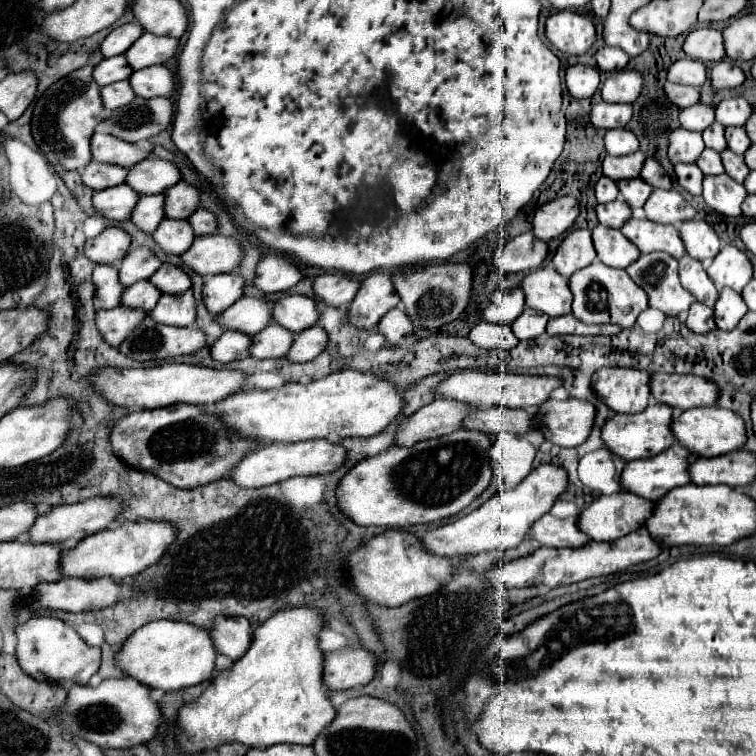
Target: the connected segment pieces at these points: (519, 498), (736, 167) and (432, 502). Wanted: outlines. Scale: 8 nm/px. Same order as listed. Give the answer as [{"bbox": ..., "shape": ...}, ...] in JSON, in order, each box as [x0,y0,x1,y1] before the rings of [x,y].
[{"bbox":[423,465,567,557],"shape":[[[541,465],[533,473],[529,473],[513,491],[495,493],[489,501],[485,501],[479,509],[471,511],[465,517],[459,517],[447,525],[437,529],[429,529],[423,533],[423,547],[439,557],[467,557],[483,551],[505,551],[517,547],[531,523],[535,523],[543,513],[547,513],[555,499],[567,487],[567,473],[555,465]]]},{"bbox":[721,149,749,183],"shape":[[[725,149],[725,151],[721,153],[721,163],[723,163],[725,173],[727,173],[729,177],[733,177],[735,181],[743,183],[743,179],[745,179],[747,173],[749,173],[749,167],[745,165],[743,155],[737,155],[737,153],[731,153],[729,149]]]},{"bbox":[335,429,493,527],"shape":[[[457,429],[447,437],[415,443],[413,447],[391,445],[387,451],[359,461],[335,491],[337,505],[357,525],[405,527],[433,523],[457,515],[479,497],[493,479],[489,465],[489,435]]]}]

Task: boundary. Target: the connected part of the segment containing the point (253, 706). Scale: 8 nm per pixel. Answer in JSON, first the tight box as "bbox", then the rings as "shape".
{"bbox":[175,607,335,755],"shape":[[[295,607],[275,617],[267,619],[253,631],[253,641],[243,657],[231,663],[229,669],[219,671],[211,685],[199,695],[199,699],[181,705],[179,721],[175,729],[175,741],[185,755],[203,753],[225,743],[241,743],[247,747],[271,747],[277,743],[299,743],[311,745],[319,729],[335,719],[335,707],[331,705],[327,691],[323,687],[321,661],[323,653],[319,649],[319,629],[323,627],[323,617],[317,609]]]}

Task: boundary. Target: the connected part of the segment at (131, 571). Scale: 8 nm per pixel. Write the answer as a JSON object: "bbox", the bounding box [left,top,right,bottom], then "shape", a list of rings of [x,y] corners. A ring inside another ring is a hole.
{"bbox":[59,521,177,581],"shape":[[[137,521],[137,523],[123,523],[113,529],[103,529],[95,535],[87,535],[81,539],[75,547],[63,549],[59,567],[63,577],[77,577],[77,579],[101,579],[101,577],[111,577],[115,581],[125,581],[139,571],[147,569],[163,553],[167,551],[167,545],[175,541],[177,531],[163,521]]]}

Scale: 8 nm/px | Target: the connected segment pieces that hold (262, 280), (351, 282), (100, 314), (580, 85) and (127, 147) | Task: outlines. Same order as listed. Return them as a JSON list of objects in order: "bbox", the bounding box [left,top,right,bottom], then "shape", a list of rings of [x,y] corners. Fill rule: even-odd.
[{"bbox":[253,255,301,293],"shape":[[[267,255],[255,267],[253,285],[263,293],[279,293],[291,289],[301,281],[301,273],[297,265],[281,255]]]},{"bbox":[313,273,359,307],"shape":[[[323,273],[313,281],[317,299],[331,307],[347,307],[355,297],[355,289],[359,289],[359,281],[341,273]]]},{"bbox":[95,305,145,347],"shape":[[[119,305],[109,311],[97,311],[95,325],[111,347],[119,347],[123,343],[123,337],[127,337],[127,333],[131,333],[131,329],[139,325],[139,317],[145,317],[145,315],[141,311]]]},{"bbox":[565,65,599,99],"shape":[[[571,65],[565,71],[565,83],[569,93],[575,99],[585,99],[585,97],[593,97],[593,93],[599,87],[599,71],[589,67],[589,65]]]},{"bbox":[91,131,149,169],"shape":[[[97,131],[91,137],[91,155],[93,161],[111,163],[129,169],[131,165],[135,165],[135,161],[143,161],[143,157],[149,157],[149,151],[141,151],[137,145],[119,141],[117,137]]]}]

